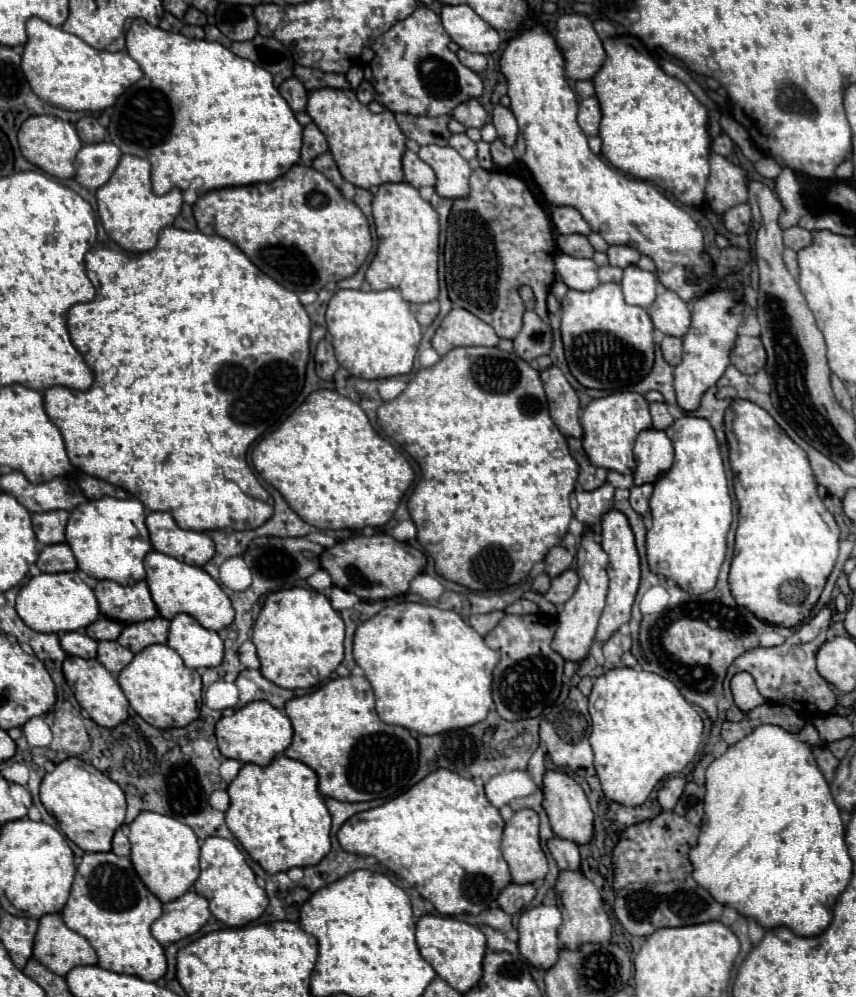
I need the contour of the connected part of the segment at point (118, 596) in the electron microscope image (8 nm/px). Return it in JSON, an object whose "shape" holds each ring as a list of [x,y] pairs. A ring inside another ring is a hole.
{"shape":[[[99,581],[93,591],[99,601],[101,613],[105,617],[111,617],[113,621],[127,625],[159,615],[145,581],[137,581],[135,585],[127,587],[115,581]]]}

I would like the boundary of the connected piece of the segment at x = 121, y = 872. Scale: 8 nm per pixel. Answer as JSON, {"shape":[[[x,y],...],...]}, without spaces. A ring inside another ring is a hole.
{"shape":[[[85,853],[61,917],[69,929],[93,945],[101,969],[135,975],[143,981],[157,981],[167,971],[165,951],[151,935],[151,923],[161,917],[161,911],[161,901],[143,885],[129,857]]]}

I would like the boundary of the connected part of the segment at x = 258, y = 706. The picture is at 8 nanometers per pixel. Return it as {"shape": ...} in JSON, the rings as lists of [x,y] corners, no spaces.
{"shape":[[[253,701],[241,709],[235,709],[233,715],[221,717],[217,723],[217,743],[223,757],[237,759],[241,763],[255,763],[259,767],[267,767],[277,755],[281,755],[293,737],[293,727],[289,717],[275,709],[267,701]]]}

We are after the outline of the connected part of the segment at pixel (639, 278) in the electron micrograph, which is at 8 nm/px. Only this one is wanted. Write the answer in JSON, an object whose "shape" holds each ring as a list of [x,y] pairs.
{"shape":[[[629,265],[623,271],[621,287],[629,305],[649,307],[657,295],[657,277],[655,273],[639,269],[637,265]]]}

